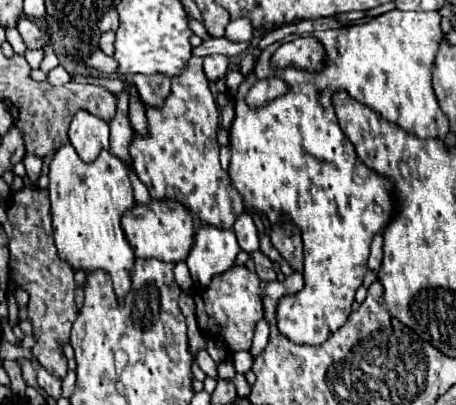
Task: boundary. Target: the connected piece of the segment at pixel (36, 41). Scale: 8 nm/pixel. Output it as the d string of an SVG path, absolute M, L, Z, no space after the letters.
M20 18L16 28L18 28L18 32L20 32L20 36L22 36L22 40L24 40L24 44L28 48L38 50L38 48L42 48L48 42L48 32L42 30L38 24L34 24L28 18Z

